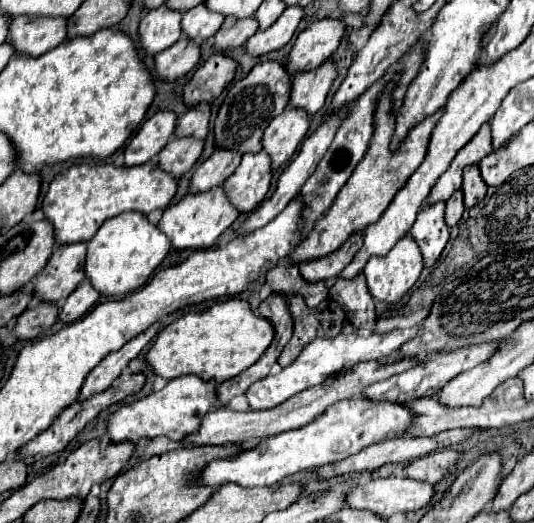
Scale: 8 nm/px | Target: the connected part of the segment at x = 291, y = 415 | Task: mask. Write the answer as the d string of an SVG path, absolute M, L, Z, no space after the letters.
M406 357L406 359L400 359L396 363L388 363L388 365L382 365L378 361L358 363L350 371L340 371L338 375L332 375L330 379L326 379L326 383L320 383L318 387L310 387L310 389L290 397L286 403L274 407L274 411L242 411L242 413L236 413L236 411L230 411L228 407L212 409L204 415L200 429L184 439L184 445L246 443L246 441L258 441L258 439L264 439L264 437L272 437L272 435L278 435L278 433L284 433L284 431L290 431L290 429L298 429L306 423L312 423L312 419L322 415L322 411L326 411L326 407L330 407L330 405L334 405L342 399L352 399L352 397L360 395L360 391L370 387L370 383L390 379L392 375L408 371L408 369L416 367L418 363L420 363L418 357Z

